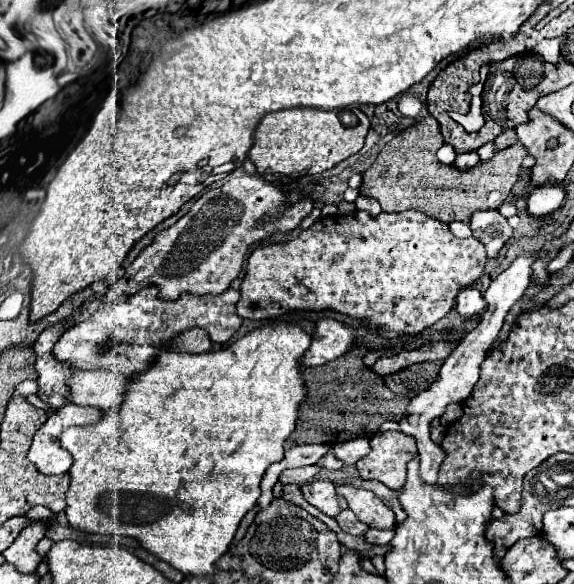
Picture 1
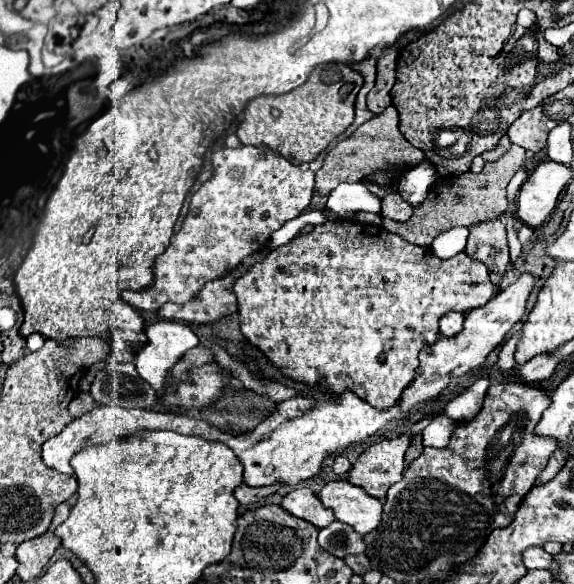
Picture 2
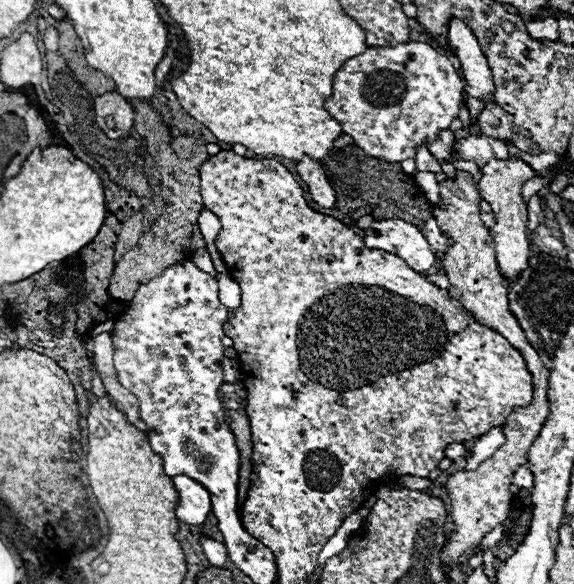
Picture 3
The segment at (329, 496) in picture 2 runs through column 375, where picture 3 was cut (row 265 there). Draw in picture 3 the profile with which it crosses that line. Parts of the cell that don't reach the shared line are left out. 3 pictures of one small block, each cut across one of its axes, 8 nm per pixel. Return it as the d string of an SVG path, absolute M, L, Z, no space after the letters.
M508 158L508 160L490 160L482 168L484 176L480 182L480 196L492 206L496 224L490 228L490 236L494 238L496 244L496 262L498 262L498 272L506 280L518 280L522 272L528 268L530 260L530 240L526 234L526 222L528 222L528 212L526 204L522 202L522 186L526 178L536 176L536 172L522 160L518 158Z

